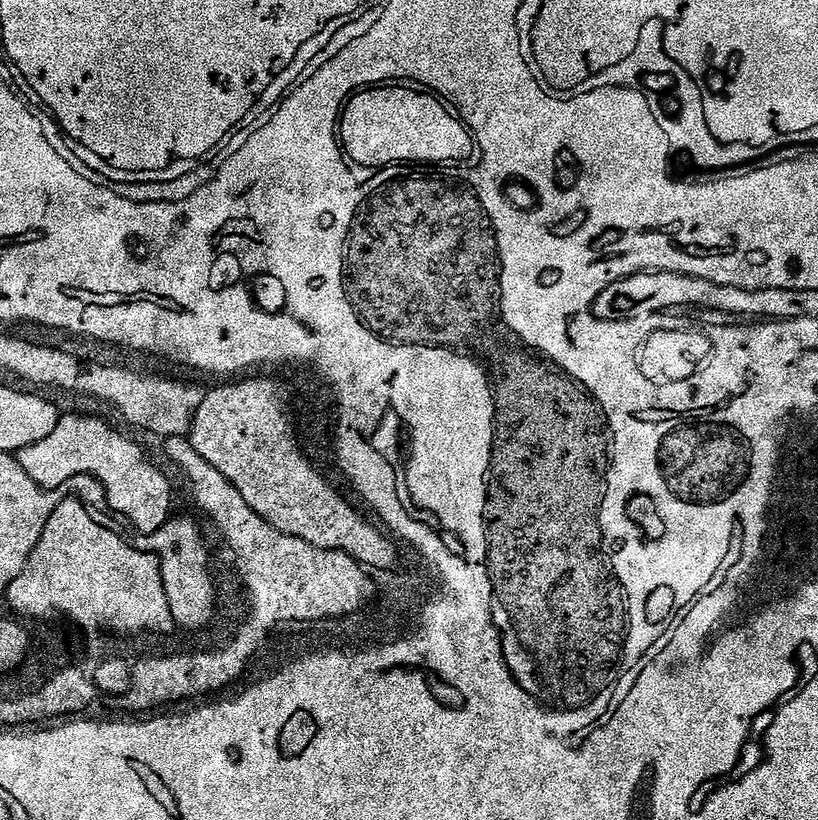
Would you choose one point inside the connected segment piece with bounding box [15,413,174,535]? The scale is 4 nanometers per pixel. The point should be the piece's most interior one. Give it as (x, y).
(81, 445)

